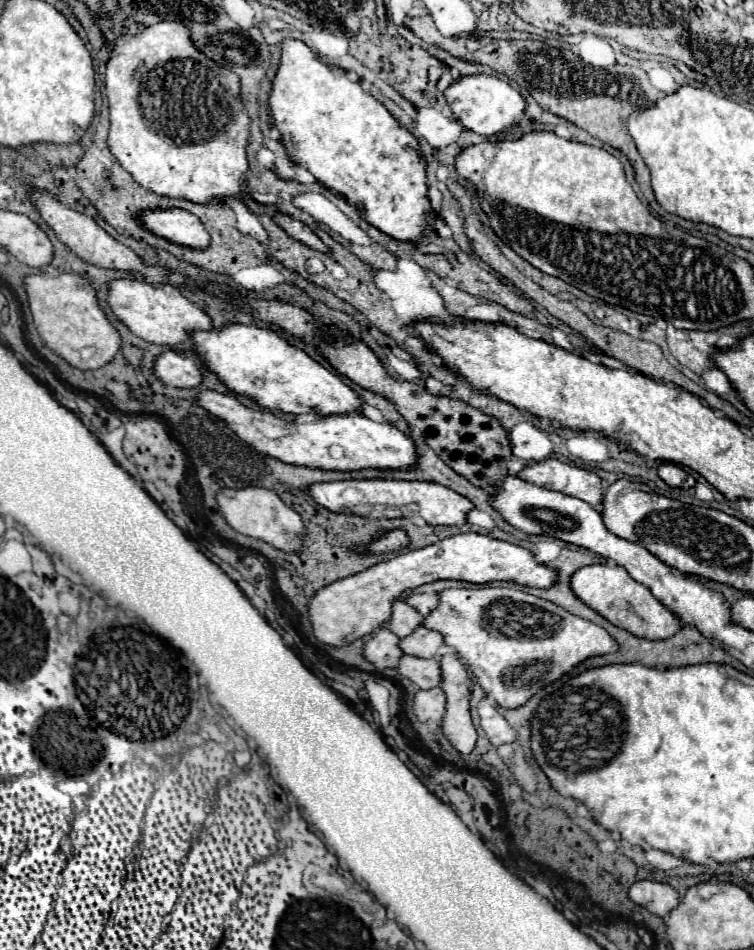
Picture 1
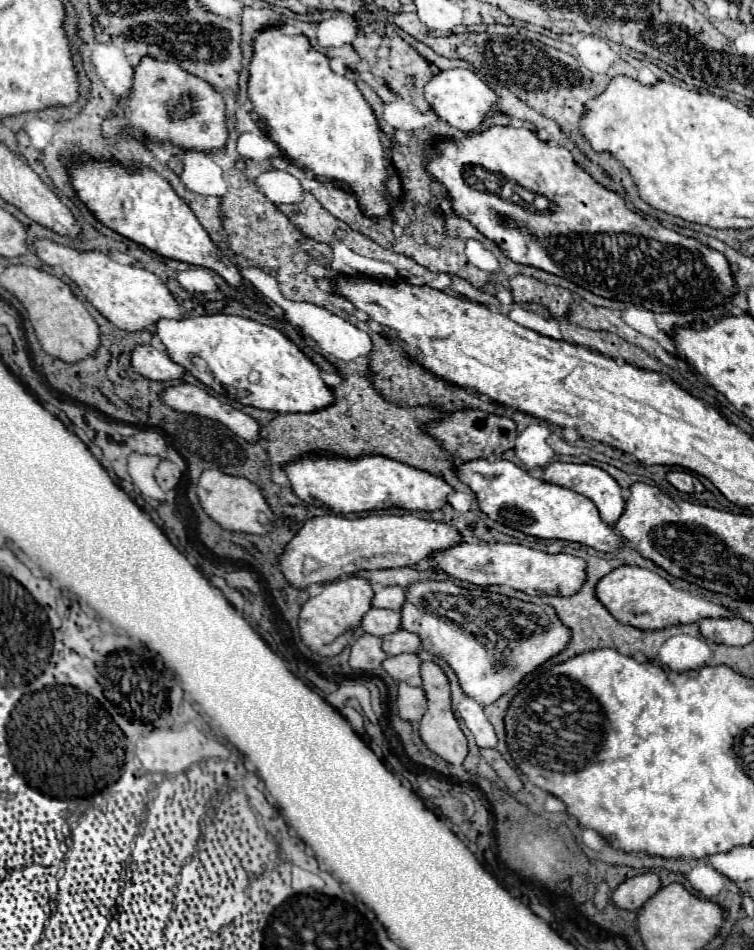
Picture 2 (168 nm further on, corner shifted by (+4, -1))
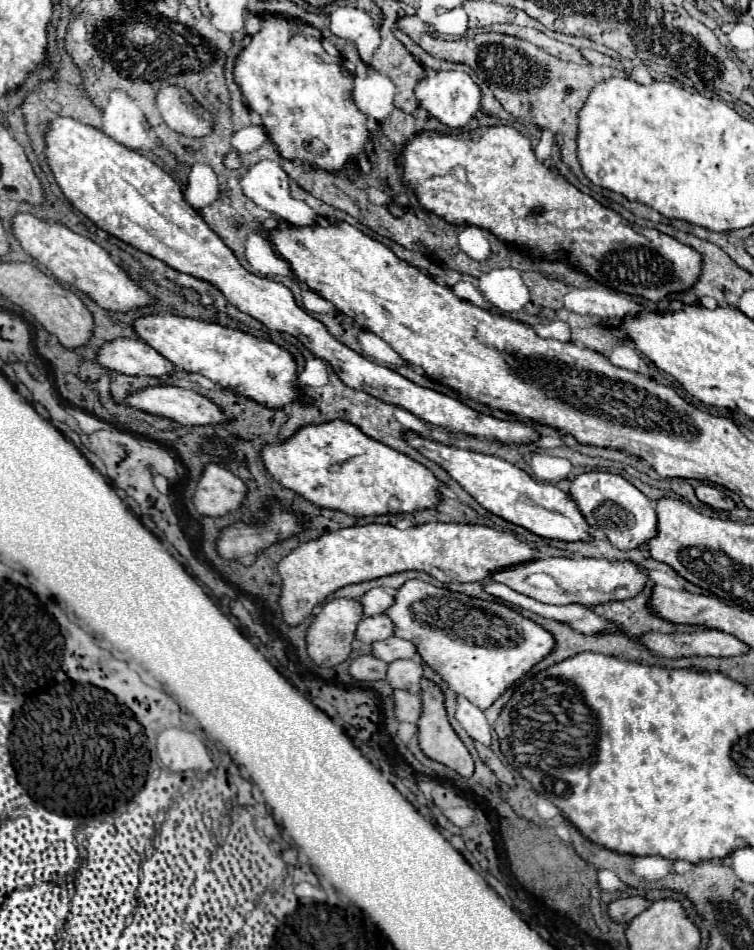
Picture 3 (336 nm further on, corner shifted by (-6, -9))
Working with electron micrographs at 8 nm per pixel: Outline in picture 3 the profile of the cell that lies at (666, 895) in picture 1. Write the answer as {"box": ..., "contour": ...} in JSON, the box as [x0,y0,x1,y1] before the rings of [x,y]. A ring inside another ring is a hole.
{"box":[608,896,650,924],"contour":[[[628,896],[628,898],[618,898],[614,902],[608,904],[608,916],[614,922],[620,924],[628,924],[634,916],[638,916],[640,912],[644,912],[650,906],[648,900],[644,900],[642,896]]]}

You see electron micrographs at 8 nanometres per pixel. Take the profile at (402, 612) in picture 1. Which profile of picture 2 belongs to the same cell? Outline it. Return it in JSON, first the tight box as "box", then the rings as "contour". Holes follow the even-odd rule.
{"box":[362,608,402,636],"contour":[[[372,608],[364,618],[362,618],[362,628],[364,632],[372,636],[388,636],[400,630],[402,616],[394,610],[388,608]]]}

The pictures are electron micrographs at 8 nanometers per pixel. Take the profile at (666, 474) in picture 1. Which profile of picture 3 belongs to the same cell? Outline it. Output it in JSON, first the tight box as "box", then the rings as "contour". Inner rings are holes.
{"box":[696,484,736,512],"contour":[[[710,484],[698,486],[696,496],[698,496],[700,502],[704,502],[704,504],[716,508],[716,510],[730,512],[730,510],[736,508],[736,502],[730,496],[726,496],[726,492],[722,488],[716,488],[716,486],[710,486]]]}

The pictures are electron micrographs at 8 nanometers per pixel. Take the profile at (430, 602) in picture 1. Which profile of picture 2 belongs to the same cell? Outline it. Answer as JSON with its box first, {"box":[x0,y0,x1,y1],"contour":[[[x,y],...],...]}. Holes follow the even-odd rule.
{"box":[372,586,406,610],"contour":[[[378,586],[372,606],[390,608],[390,610],[402,610],[406,600],[406,590],[400,586]]]}

